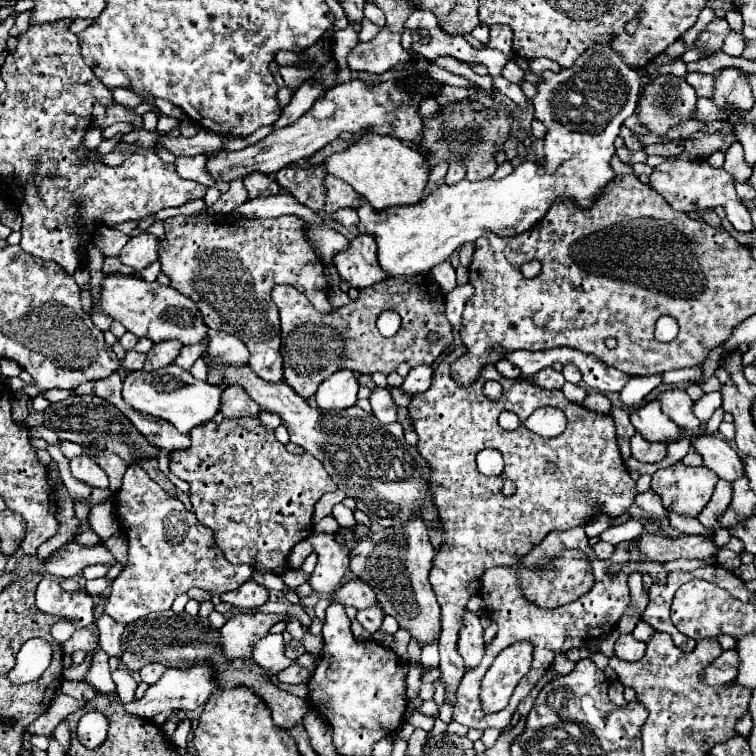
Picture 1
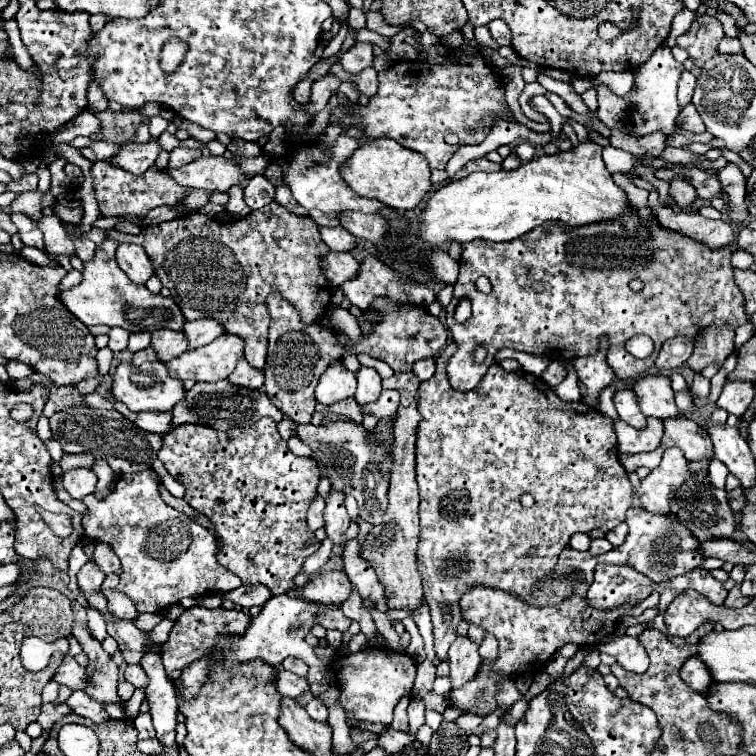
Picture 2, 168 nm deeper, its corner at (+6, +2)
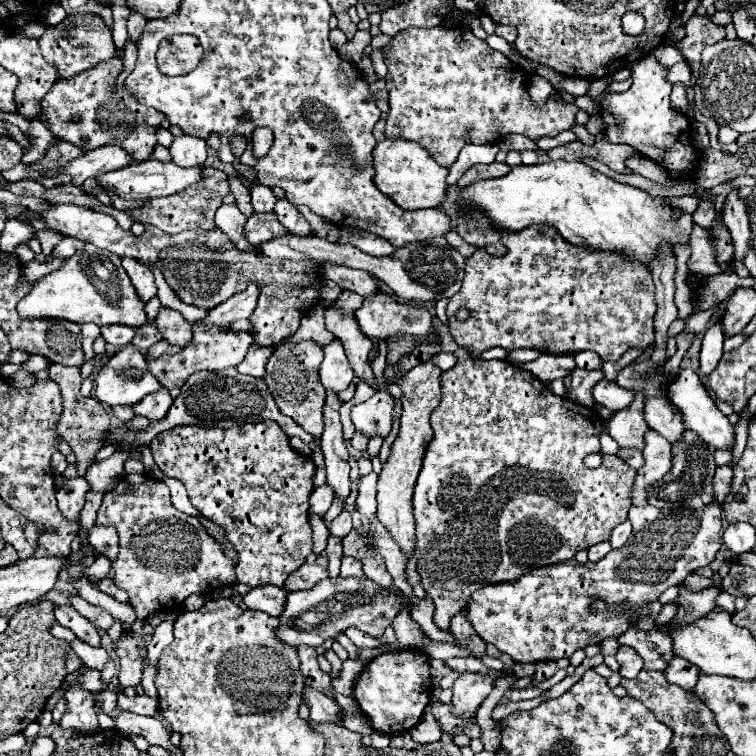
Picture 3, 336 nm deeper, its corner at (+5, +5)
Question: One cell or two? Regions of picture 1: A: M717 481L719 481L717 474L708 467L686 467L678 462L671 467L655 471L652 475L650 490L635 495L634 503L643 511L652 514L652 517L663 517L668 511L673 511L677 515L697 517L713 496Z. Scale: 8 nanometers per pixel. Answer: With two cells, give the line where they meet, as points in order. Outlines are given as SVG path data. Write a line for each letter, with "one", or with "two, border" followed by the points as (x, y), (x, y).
A: two, border (650, 490), (660, 498), (662, 507), (667, 512)

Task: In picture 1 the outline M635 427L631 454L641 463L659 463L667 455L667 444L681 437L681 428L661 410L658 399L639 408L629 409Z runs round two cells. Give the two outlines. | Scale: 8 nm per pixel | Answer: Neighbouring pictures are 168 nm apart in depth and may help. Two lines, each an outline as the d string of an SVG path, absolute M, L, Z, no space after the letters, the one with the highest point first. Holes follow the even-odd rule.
M658 399L639 408L629 409L630 420L635 431L650 442L669 442L681 437L681 428L661 410Z
M639 432L631 437L630 449L632 457L641 463L659 463L667 455L665 442L647 441Z

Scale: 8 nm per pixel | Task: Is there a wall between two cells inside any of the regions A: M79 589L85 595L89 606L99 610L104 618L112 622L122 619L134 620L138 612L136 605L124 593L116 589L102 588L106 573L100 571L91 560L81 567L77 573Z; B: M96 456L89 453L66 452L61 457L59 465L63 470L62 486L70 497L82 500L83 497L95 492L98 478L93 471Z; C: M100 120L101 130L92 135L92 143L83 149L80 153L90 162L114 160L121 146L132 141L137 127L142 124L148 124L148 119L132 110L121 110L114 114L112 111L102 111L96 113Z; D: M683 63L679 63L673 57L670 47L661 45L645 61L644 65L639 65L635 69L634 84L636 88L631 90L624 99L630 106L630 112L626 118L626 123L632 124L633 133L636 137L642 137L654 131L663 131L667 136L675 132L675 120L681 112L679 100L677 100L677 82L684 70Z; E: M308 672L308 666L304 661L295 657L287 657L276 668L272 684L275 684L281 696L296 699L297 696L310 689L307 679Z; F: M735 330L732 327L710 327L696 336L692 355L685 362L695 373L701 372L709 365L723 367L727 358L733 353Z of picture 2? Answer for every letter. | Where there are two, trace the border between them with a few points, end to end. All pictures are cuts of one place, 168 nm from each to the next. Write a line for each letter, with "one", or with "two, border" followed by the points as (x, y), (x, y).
A: two, border (102, 588), (108, 608), (121, 619)
B: two, border (91, 468), (77, 467), (63, 472)
C: two, border (93, 140), (104, 139), (121, 145)
D: one
E: two, border (280, 665), (293, 673), (306, 678)
F: one

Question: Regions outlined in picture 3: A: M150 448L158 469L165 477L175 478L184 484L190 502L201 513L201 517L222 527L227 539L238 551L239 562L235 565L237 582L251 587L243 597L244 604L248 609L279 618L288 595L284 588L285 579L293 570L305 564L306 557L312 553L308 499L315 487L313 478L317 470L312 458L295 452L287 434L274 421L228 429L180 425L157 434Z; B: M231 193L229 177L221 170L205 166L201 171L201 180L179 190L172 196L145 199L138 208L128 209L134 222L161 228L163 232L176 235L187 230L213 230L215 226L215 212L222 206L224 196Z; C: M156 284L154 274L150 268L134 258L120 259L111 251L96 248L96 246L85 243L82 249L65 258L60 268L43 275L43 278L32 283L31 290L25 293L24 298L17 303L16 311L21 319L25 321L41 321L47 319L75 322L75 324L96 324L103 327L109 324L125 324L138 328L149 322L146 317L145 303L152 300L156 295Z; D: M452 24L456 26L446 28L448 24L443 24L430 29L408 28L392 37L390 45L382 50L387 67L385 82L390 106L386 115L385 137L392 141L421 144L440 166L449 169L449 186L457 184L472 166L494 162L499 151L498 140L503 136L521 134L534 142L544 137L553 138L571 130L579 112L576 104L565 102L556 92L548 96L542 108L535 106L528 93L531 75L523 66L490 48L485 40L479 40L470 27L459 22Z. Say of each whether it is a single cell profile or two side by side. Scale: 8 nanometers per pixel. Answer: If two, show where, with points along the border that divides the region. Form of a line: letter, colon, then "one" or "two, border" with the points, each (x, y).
A: two, border (251, 587), (261, 584), (283, 587)
B: one
C: two, border (121, 259), (121, 265), (127, 273), (136, 295), (144, 303)
D: two, border (496, 143), (475, 144), (469, 142), (459, 152), (449, 166), (449, 169)

